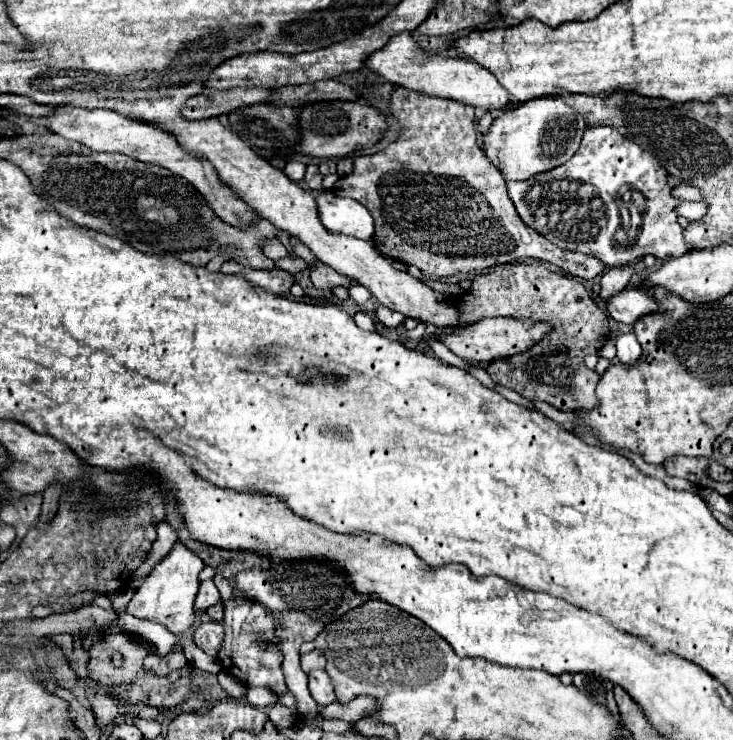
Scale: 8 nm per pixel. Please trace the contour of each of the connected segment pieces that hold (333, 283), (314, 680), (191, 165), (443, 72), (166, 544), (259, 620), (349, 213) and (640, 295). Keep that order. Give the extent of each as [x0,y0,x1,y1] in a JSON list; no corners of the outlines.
[[310,260,350,288],[308,670,336,704],[44,106,260,224],[365,32,508,112],[132,522,178,588],[214,574,286,694],[316,192,374,240],[606,288,662,324]]

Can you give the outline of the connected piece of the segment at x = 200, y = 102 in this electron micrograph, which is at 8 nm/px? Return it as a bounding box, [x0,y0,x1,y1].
[184,88,272,120]

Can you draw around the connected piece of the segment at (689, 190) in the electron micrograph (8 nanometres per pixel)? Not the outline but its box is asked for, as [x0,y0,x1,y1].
[672,183,702,202]

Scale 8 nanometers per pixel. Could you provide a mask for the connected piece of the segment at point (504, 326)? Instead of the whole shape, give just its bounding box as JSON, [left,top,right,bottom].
[440,318,550,364]

